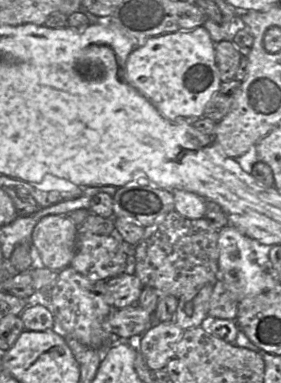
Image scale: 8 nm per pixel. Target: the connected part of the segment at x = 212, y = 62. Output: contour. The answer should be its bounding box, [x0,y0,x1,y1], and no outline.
[124,26,222,120]

